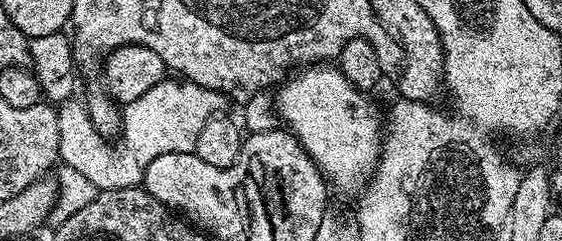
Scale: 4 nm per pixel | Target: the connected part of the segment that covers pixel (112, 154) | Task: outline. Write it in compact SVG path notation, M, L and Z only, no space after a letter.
M186 80L158 82L145 96L126 103L123 113L122 135L118 139L119 147L109 144L106 150L95 154L95 170L83 170L81 175L91 180L99 192L120 190L130 186L139 186L143 180L145 168L169 152L178 154L192 153L197 144L197 135L210 118L216 117L225 103L224 95L209 88L201 88Z

